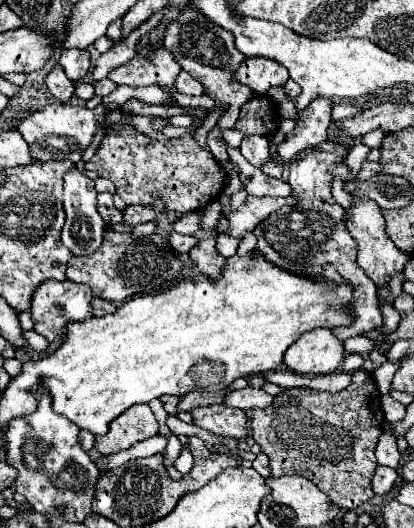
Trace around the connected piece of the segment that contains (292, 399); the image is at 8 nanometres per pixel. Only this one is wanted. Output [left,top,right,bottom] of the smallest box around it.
[249,371,383,509]

